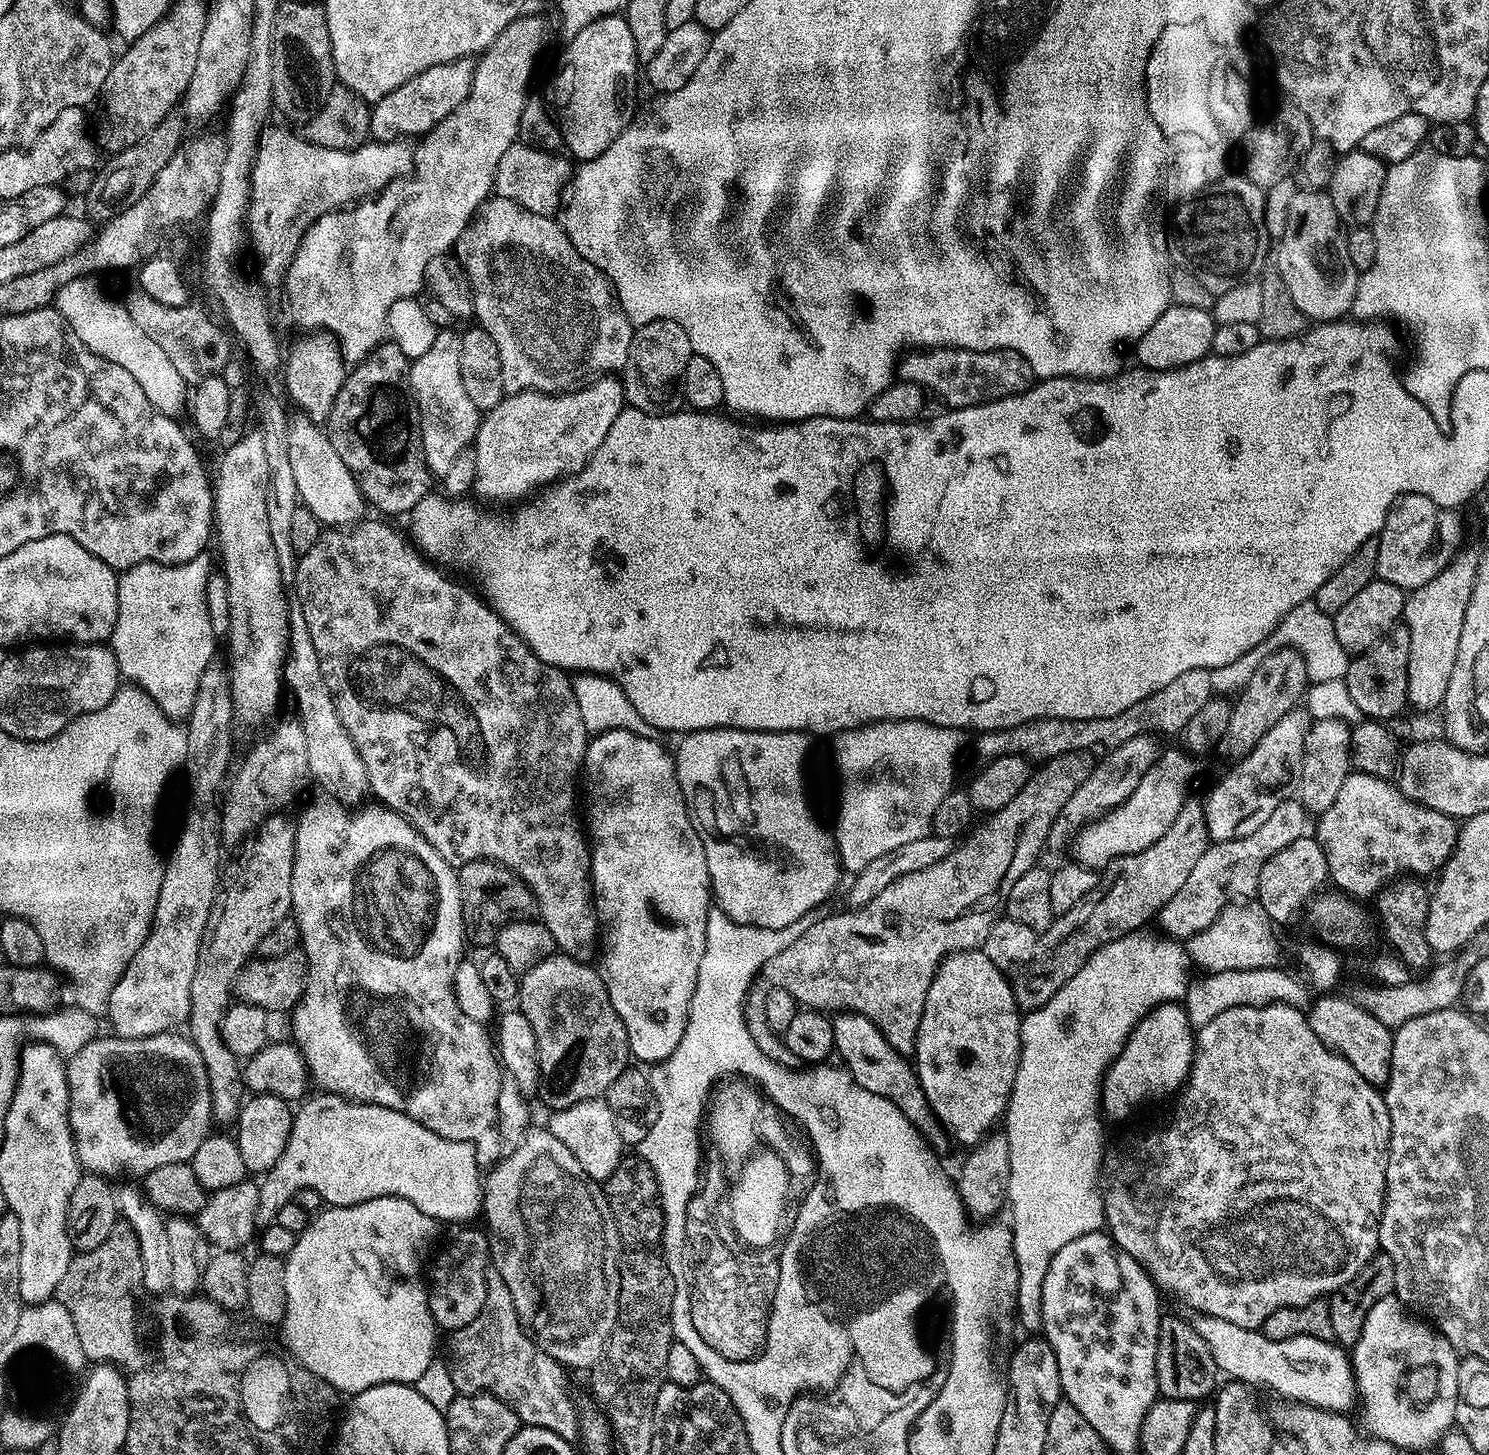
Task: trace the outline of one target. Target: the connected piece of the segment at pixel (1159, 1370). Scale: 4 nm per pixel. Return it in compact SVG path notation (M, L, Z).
M1161 1315L1156 1347L1156 1381L1160 1387L1159 1395L1165 1400L1194 1400L1204 1402L1218 1388L1218 1369L1210 1346L1202 1342L1198 1330L1187 1319L1179 1320L1176 1316Z

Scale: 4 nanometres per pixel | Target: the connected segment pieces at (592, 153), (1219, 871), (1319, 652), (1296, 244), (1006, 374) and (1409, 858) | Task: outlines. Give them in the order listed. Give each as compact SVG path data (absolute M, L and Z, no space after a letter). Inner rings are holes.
M620 14L590 22L590 26L578 30L567 43L552 84L552 96L556 99L554 116L560 126L563 147L568 147L567 151L583 162L598 158L614 138L627 130L628 123L636 115L638 61L630 26Z
M1289 798L1274 806L1270 818L1266 818L1266 822L1262 822L1254 834L1213 843L1204 851L1202 858L1198 858L1198 866L1194 866L1190 878L1186 878L1182 890L1178 890L1178 894L1174 894L1174 898L1170 898L1170 902L1160 908L1159 931L1171 939L1186 942L1195 932L1201 932L1210 926L1210 922L1218 918L1223 908L1229 907L1233 902L1243 901L1240 900L1243 896L1255 897L1262 866L1278 850L1290 846L1290 842L1305 835L1309 828L1309 813L1300 805L1299 799Z
M1311 599L1300 604L1300 606L1296 606L1257 647L1234 659L1232 663L1227 663L1226 666L1211 669L1213 691L1218 694L1239 691L1243 688L1245 682L1249 680L1250 674L1260 665L1262 658L1266 658L1274 650L1284 647L1297 648L1299 653L1302 654L1303 661L1306 662L1310 684L1343 679L1346 670L1349 668L1351 657L1338 640L1332 617L1319 610L1316 602Z
M1308 194L1300 208L1300 221L1297 224L1295 221L1290 235L1279 248L1278 267L1282 282L1286 282L1290 298L1294 298L1294 306L1298 306L1309 321L1338 320L1351 313L1356 288L1360 285L1360 273L1354 262L1350 262L1346 224L1341 220L1331 195Z
M929 348L909 353L899 361L899 379L918 385L925 393L933 392L949 409L1020 396L1038 380L1028 359L1014 350L975 352L965 348Z
M1353 771L1346 782L1342 782L1338 798L1334 798L1328 810L1319 813L1317 820L1320 821L1317 824L1315 821L1314 836L1324 852L1331 883L1336 883L1333 885L1339 891L1352 898L1375 897L1385 884L1397 879L1398 874L1415 874L1420 878L1428 878L1432 871L1435 873L1447 864L1458 839L1458 824L1453 817L1414 803L1401 794L1391 779L1371 776L1365 772Z

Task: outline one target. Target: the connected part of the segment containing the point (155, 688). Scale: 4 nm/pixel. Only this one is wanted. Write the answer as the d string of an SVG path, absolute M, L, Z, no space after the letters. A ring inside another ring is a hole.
M201 554L185 564L139 564L123 569L116 582L118 614L110 647L116 655L121 677L145 692L173 722L183 721L191 714L203 671L214 660L212 651L216 648L217 637L210 626L206 606L206 586L214 568L206 557Z

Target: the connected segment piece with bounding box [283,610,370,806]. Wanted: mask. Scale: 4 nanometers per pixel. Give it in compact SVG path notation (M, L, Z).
M292 610L288 613L288 634L286 637L286 655L284 658L284 681L286 683L287 689L291 692L294 699L296 699L296 712L295 715L298 717L300 725L302 726L302 730L306 734L306 762L308 763L308 776L311 779L316 779L318 783L321 784L323 791L325 793L331 794L336 797L337 800L340 801L341 804L345 806L356 806L361 803L360 800L365 795L366 797L369 795L370 789L368 786L368 775L366 774L366 766L362 762L362 758L358 754L358 750L354 746L354 742L350 738L348 734L346 734L346 728L342 726L342 720L338 718L338 712L334 710L334 704L332 699L330 698L330 690L326 686L326 682L322 678L322 666L318 662L318 650L314 650L314 642L310 642L310 630L306 630L306 622L302 618L302 614L299 610Z

